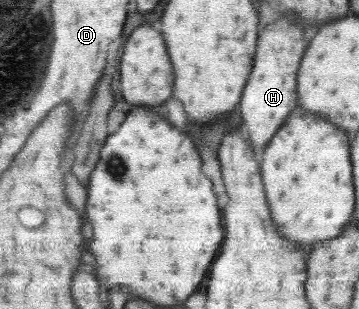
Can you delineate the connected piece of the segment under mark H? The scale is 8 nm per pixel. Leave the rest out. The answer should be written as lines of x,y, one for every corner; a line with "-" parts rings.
292,17
268,25
262,35
258,35
253,68
239,101
243,130
258,156
266,149
274,133
286,123
290,113
299,107
297,77
307,45
300,23

